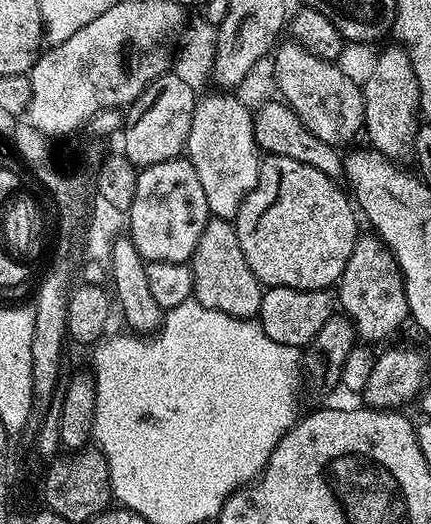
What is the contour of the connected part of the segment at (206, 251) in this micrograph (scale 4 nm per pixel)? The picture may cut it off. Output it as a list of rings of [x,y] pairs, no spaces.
[[[214,216],[208,220],[205,231],[201,231],[201,239],[197,239],[197,247],[189,264],[195,288],[194,300],[230,317],[258,318],[265,289],[253,275],[230,220]]]

